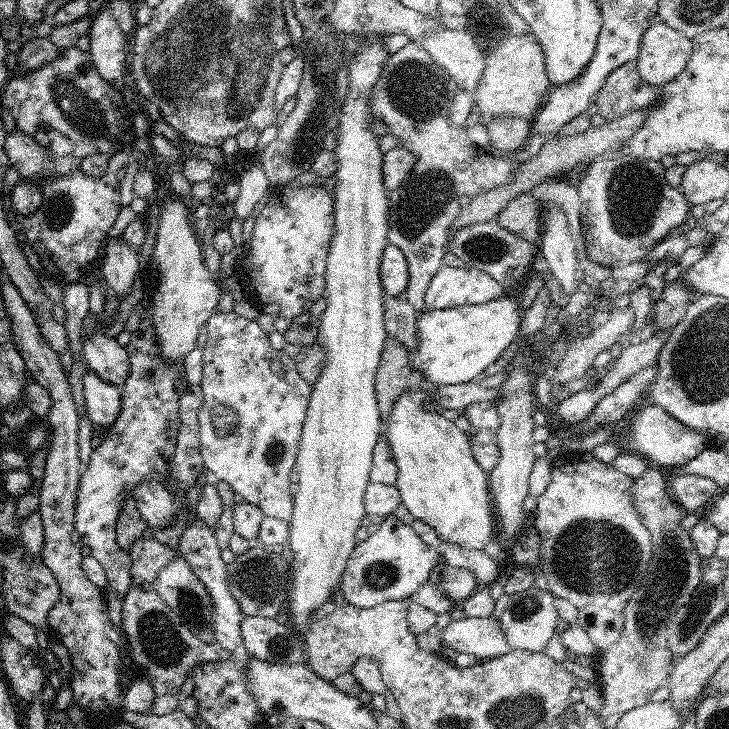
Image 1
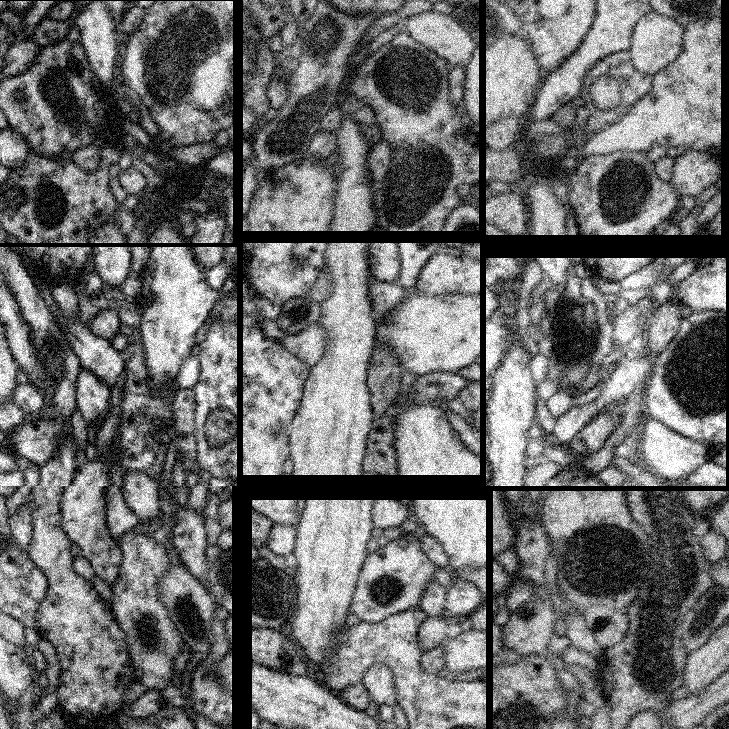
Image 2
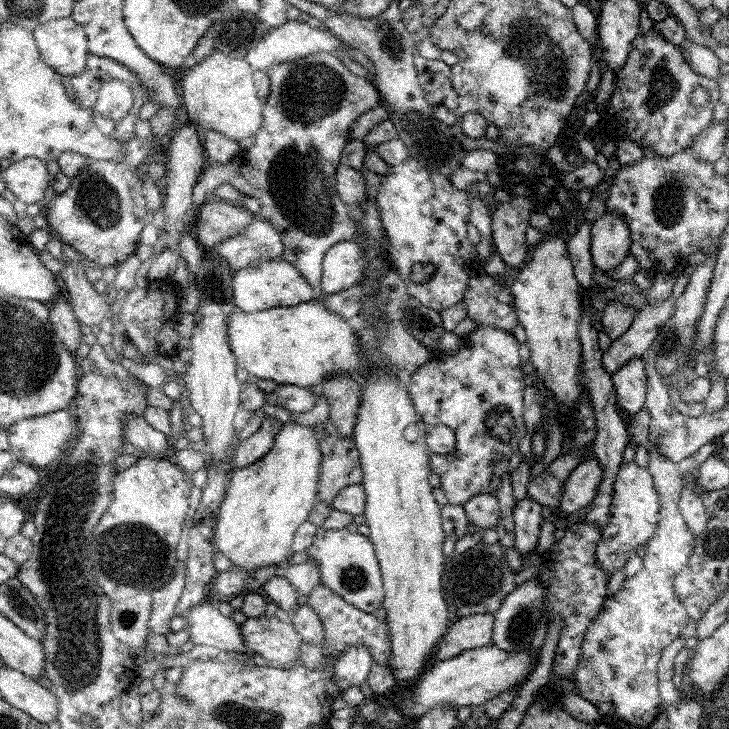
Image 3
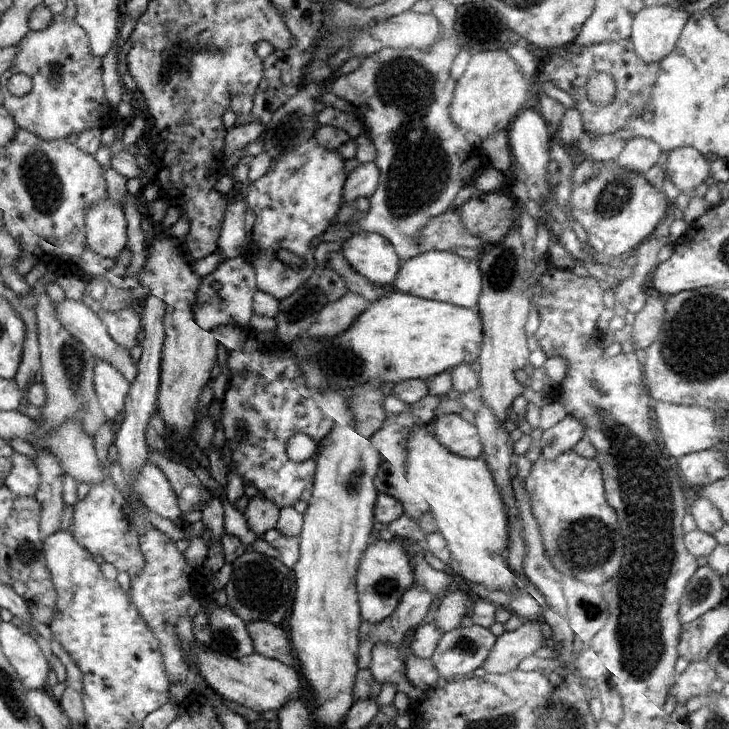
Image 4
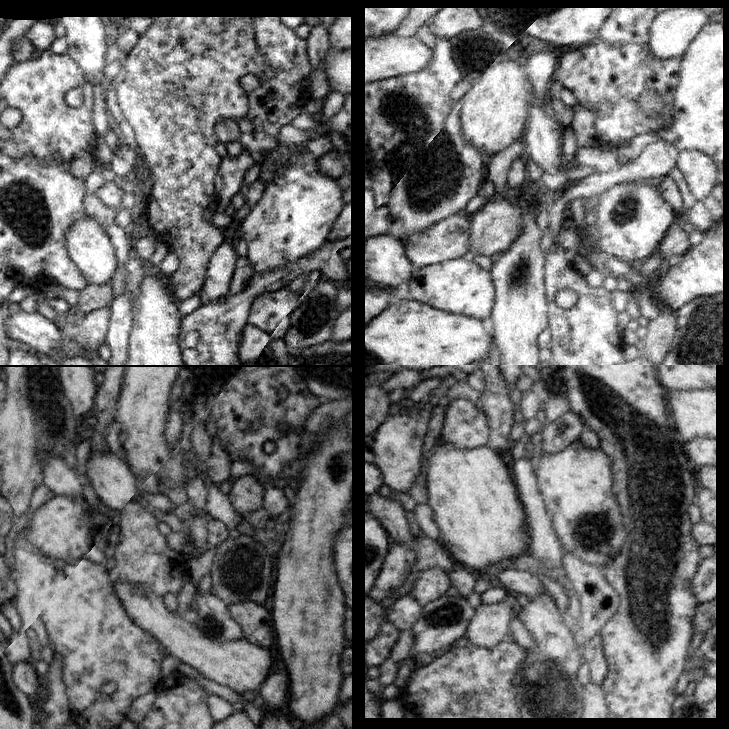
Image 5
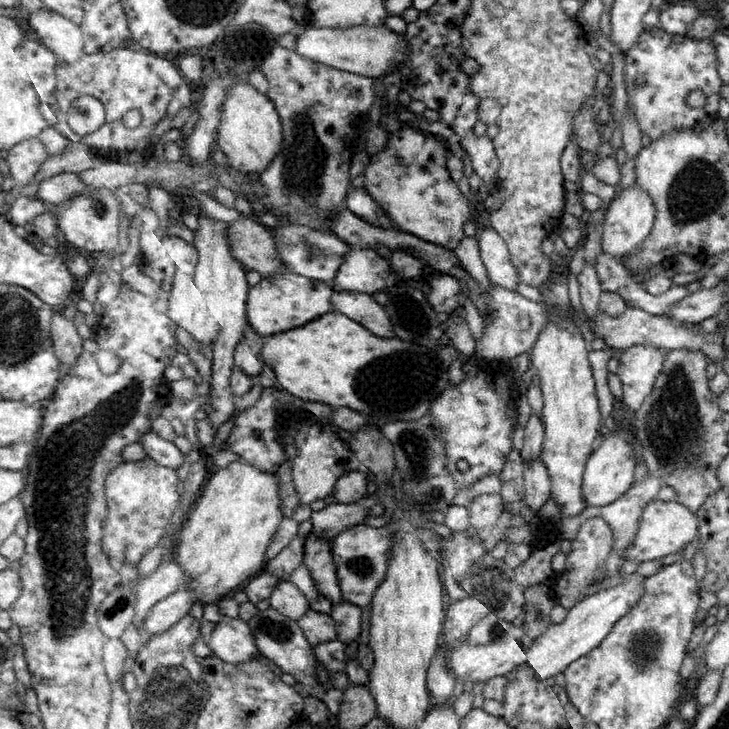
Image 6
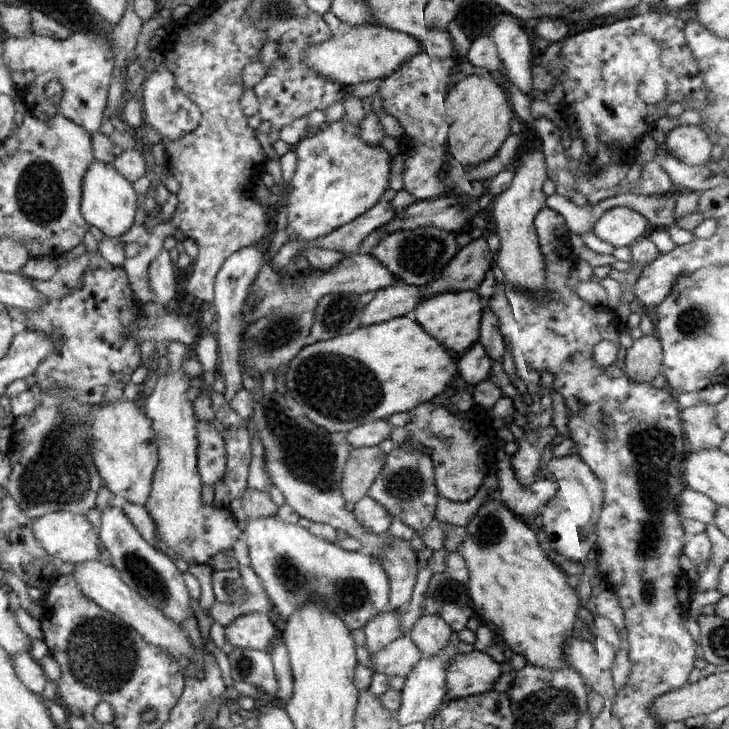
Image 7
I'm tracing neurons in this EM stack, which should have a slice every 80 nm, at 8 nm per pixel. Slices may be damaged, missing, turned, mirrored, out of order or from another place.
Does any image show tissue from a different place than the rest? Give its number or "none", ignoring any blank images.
none

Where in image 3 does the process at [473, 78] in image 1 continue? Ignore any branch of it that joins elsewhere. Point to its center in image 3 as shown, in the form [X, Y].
[292, 42]

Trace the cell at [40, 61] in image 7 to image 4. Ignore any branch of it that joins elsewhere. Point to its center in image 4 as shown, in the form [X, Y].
[67, 96]

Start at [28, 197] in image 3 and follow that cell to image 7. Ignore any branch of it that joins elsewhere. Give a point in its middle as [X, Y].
[689, 145]

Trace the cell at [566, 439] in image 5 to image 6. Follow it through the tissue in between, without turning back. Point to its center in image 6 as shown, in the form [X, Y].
[163, 453]

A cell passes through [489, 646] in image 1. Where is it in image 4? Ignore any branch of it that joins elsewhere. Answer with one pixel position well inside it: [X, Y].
[461, 652]

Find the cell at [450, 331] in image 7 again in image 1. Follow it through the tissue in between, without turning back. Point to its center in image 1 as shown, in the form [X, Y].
[452, 287]

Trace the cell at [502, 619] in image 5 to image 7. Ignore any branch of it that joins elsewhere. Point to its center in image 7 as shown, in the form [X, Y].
[468, 675]

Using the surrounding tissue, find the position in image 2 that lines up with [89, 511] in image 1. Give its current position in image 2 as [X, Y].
[78, 510]

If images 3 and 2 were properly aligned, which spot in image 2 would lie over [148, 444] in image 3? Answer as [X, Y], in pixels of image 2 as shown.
[576, 458]

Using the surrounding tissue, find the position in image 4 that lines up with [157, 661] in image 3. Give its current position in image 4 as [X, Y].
[583, 670]

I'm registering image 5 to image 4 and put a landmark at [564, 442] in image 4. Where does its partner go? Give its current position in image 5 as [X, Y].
[572, 429]

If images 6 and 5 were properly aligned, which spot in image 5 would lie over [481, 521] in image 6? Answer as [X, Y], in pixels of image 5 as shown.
[252, 503]

